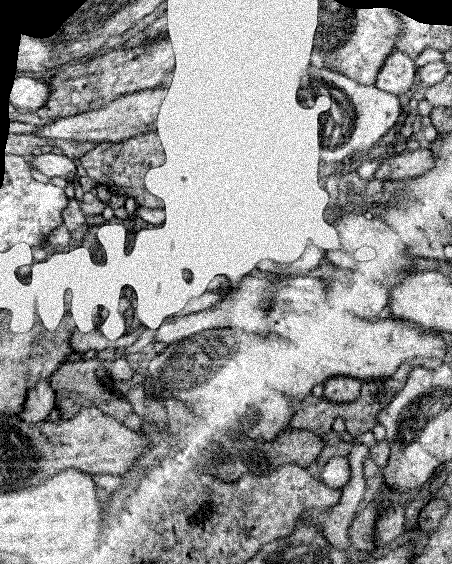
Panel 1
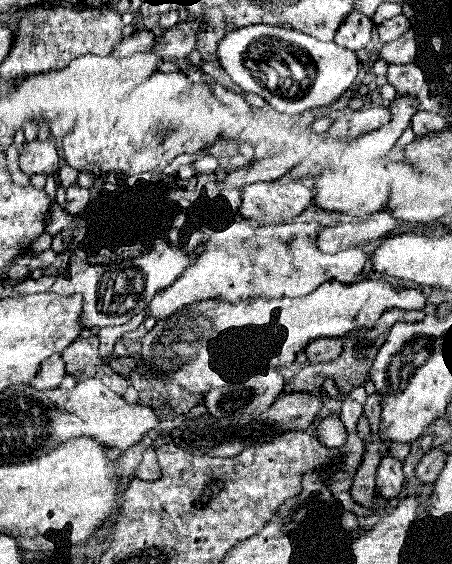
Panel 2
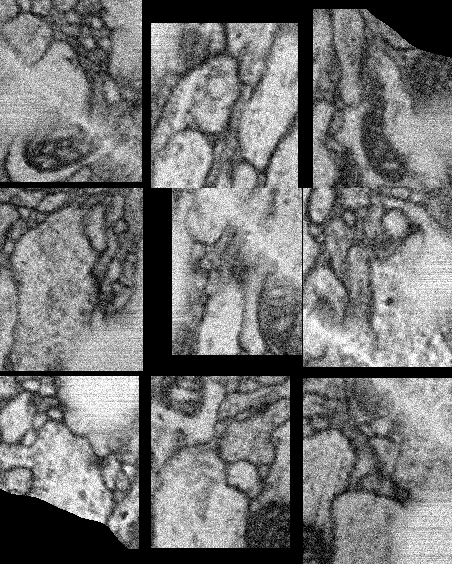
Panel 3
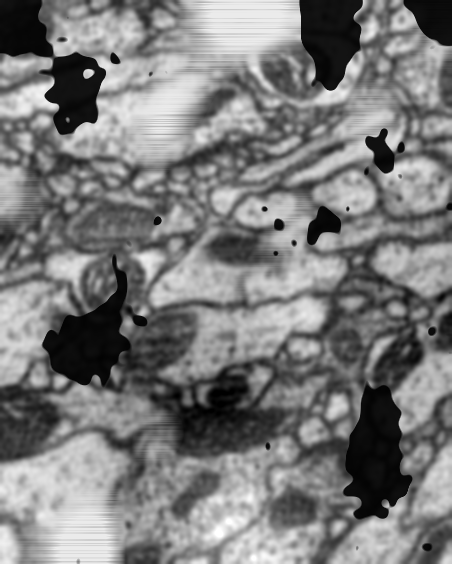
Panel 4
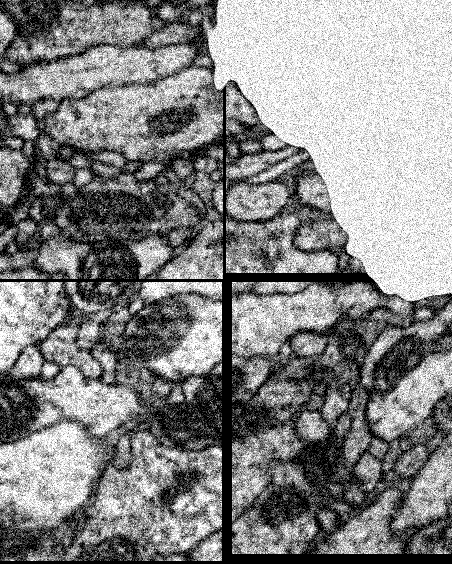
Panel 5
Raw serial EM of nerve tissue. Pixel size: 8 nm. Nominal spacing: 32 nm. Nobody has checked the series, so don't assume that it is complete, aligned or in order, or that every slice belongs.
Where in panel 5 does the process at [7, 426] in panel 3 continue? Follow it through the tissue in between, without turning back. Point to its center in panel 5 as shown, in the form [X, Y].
[16, 126]

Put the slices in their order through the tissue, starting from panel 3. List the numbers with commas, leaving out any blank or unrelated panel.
3, 1, 2, 5, 4

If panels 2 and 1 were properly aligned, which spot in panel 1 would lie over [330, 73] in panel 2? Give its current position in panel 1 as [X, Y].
[371, 117]

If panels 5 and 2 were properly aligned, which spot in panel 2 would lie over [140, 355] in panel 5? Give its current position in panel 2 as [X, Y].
[157, 370]

